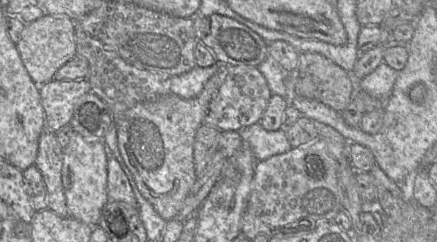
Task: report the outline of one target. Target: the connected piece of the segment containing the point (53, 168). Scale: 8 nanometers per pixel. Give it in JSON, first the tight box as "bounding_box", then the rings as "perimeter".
{"bounding_box":[34,129,70,217],"perimeter":[[[45,129],[39,138],[34,165],[40,170],[46,185],[48,208],[61,217],[68,217],[70,213],[62,184],[63,153],[56,132]]]}

